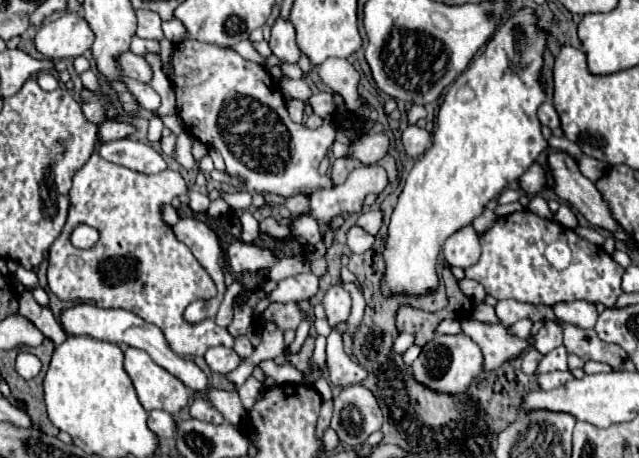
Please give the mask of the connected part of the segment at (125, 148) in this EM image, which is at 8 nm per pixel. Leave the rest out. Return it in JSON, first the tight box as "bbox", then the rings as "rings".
{"bbox":[97,137,167,175],"rings":[[[129,137],[105,143],[97,149],[97,153],[115,165],[127,167],[143,175],[155,175],[167,169],[167,163],[161,153],[157,153],[149,143],[141,143]]]}

